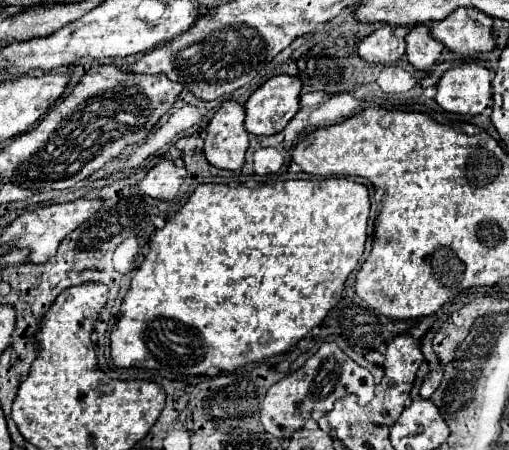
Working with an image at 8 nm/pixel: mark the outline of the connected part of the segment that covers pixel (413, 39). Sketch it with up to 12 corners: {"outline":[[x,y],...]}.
{"outline":[[415,26],[407,38],[407,60],[427,70],[443,46],[429,26]]}

